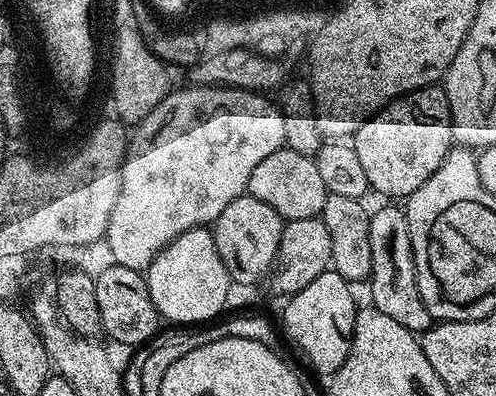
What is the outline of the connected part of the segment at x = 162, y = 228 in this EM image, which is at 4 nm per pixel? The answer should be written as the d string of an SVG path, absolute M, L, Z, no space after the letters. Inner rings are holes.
M191 85L181 91L169 90L168 95L152 110L148 116L131 132L128 152L121 165L121 191L118 193L117 204L114 205L112 216L109 219L109 227L106 236L108 251L112 254L111 262L117 267L134 269L143 272L158 257L158 253L167 243L174 241L182 233L186 233L195 227L208 227L215 223L218 213L230 205L242 194L245 194L250 181L250 173L260 164L265 157L270 157L278 148L285 146L286 125L284 124L284 112L275 102L263 99L263 94L254 91L241 91L239 87L222 87L219 85Z

